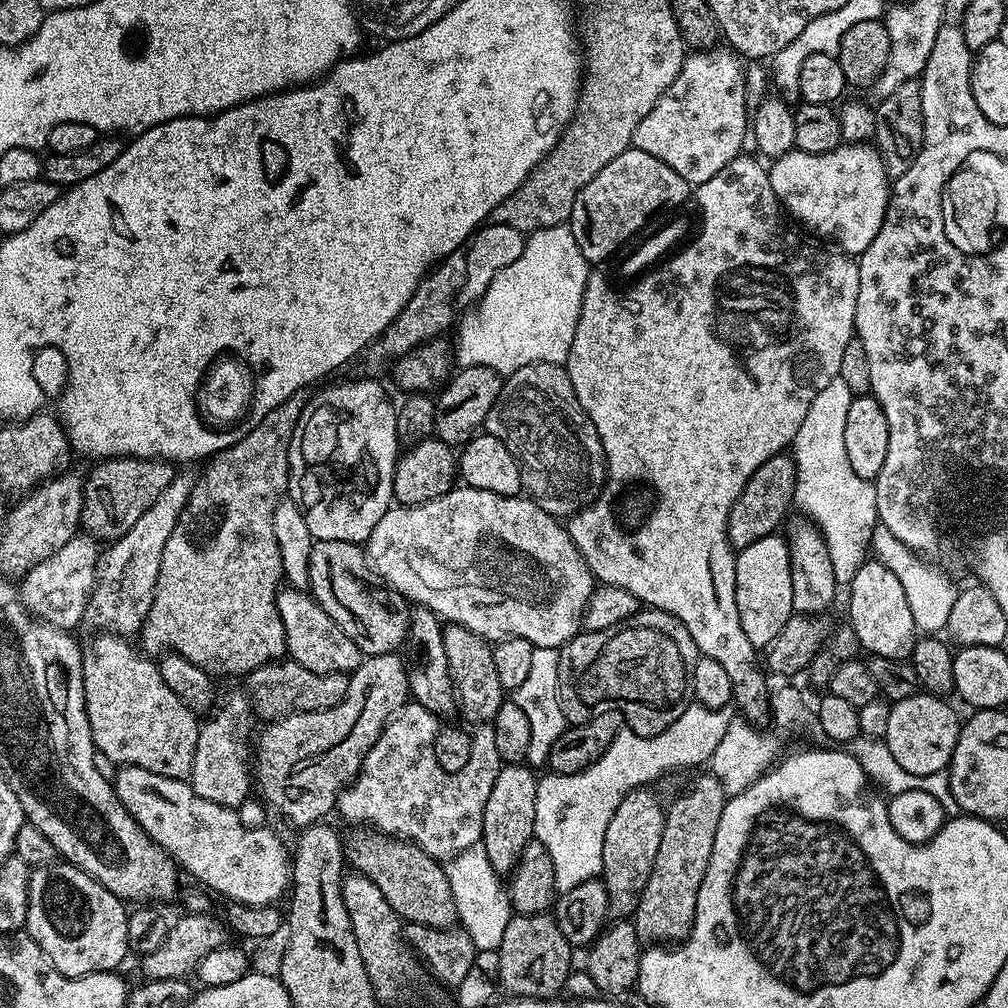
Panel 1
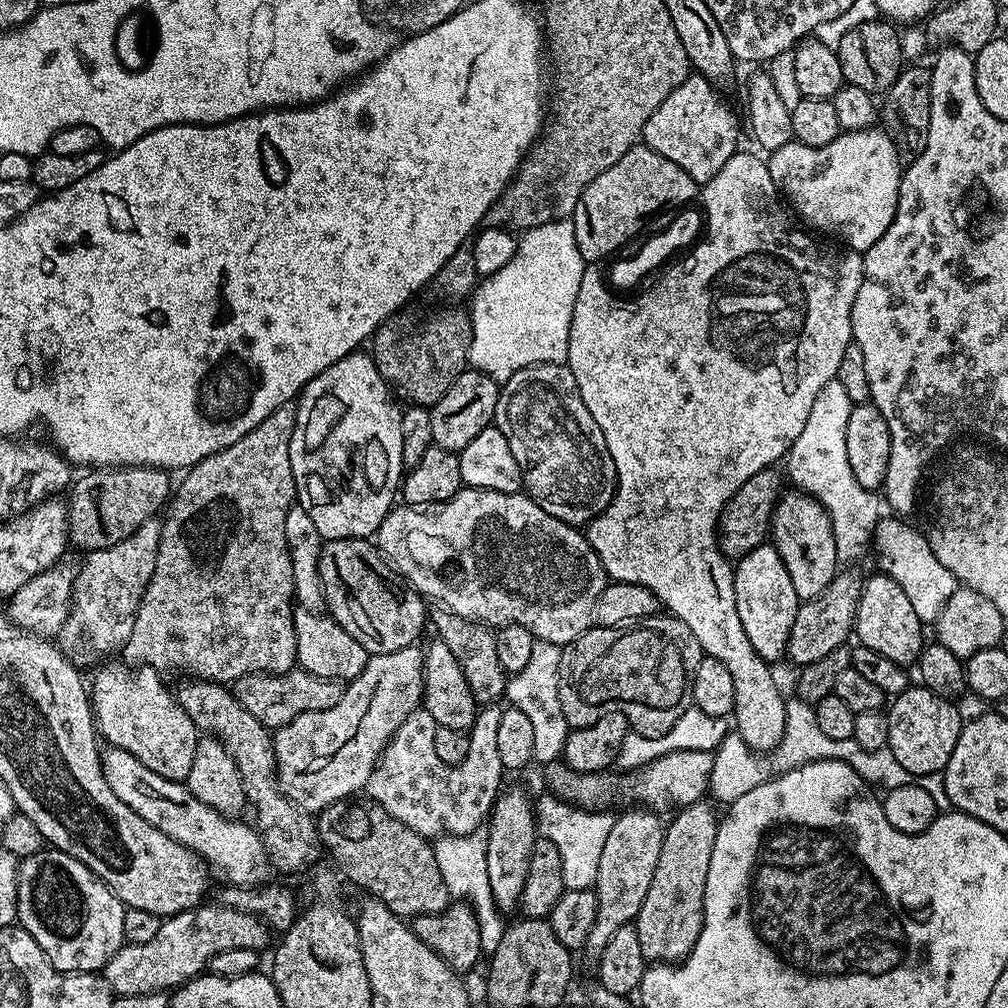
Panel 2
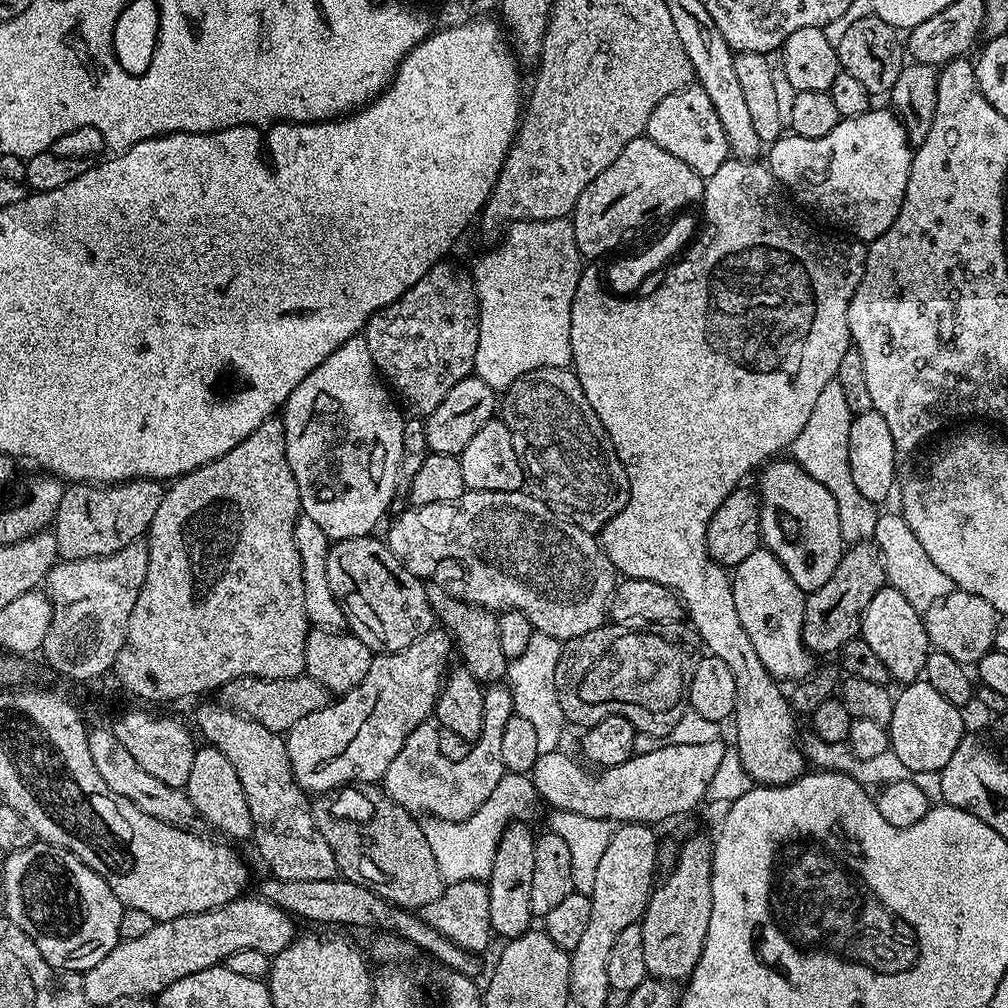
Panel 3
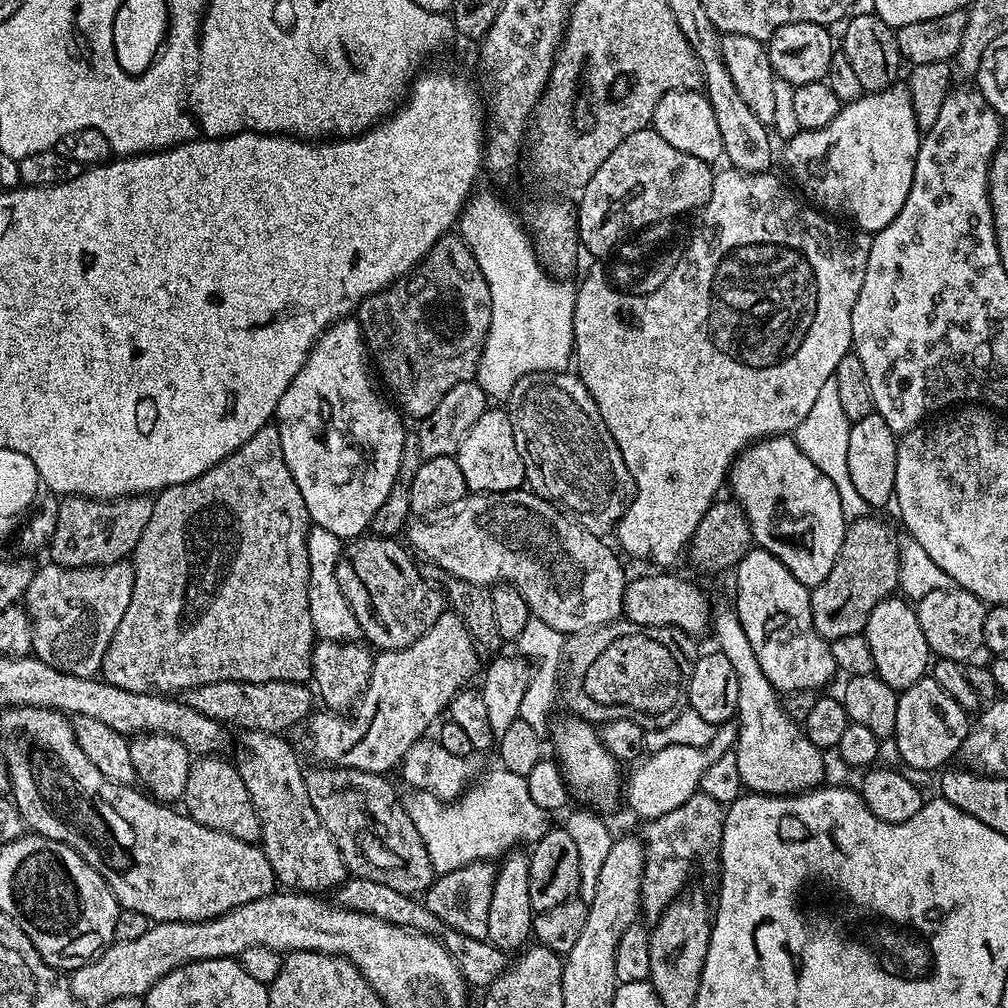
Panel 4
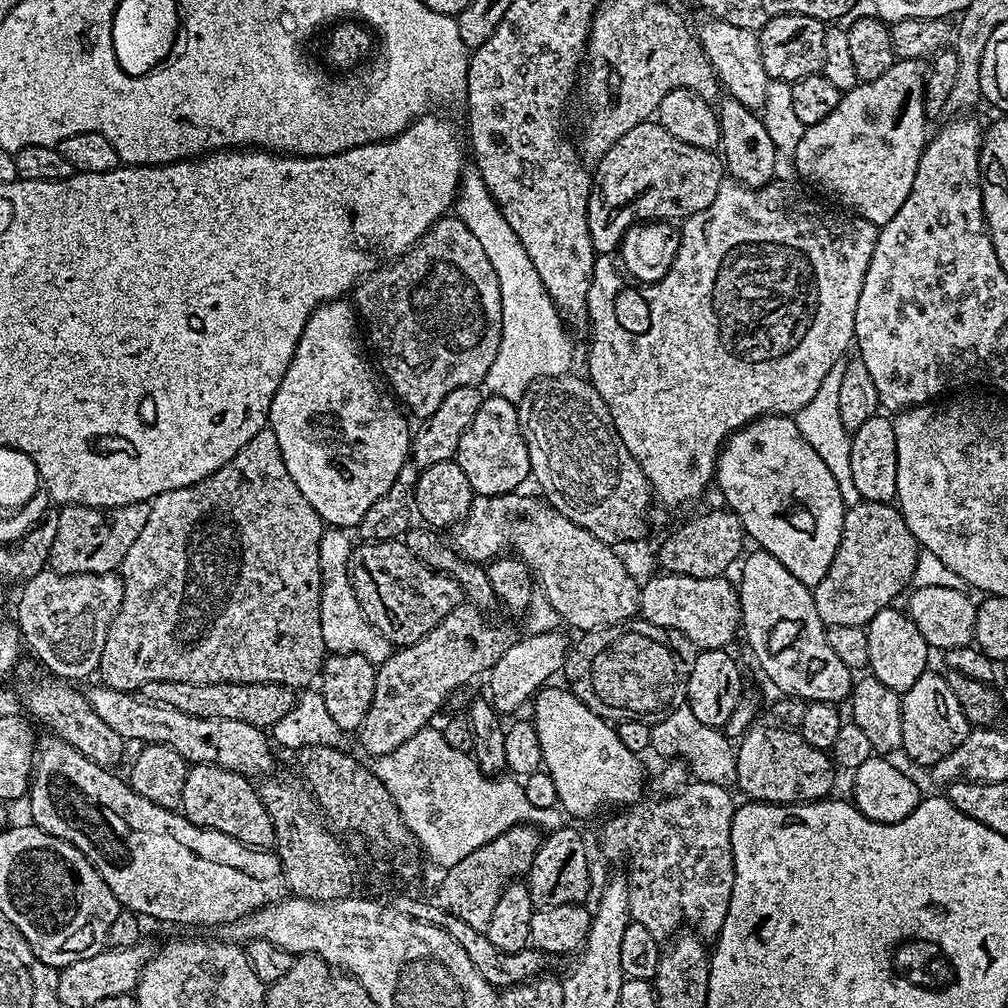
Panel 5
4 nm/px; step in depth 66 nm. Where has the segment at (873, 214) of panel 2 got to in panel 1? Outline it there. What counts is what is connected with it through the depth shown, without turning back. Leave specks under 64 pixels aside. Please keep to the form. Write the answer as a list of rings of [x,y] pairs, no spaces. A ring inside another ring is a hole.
[[[871,143],[862,144],[841,144],[840,147],[830,150],[826,154],[806,154],[799,150],[793,150],[780,156],[778,159],[771,161],[768,168],[768,177],[770,178],[770,186],[774,190],[774,194],[779,198],[783,211],[789,217],[792,216],[796,220],[801,220],[806,227],[812,232],[817,232],[820,236],[825,236],[839,251],[848,253],[849,256],[856,258],[860,253],[866,250],[866,246],[870,246],[870,242],[874,242],[874,238],[878,238],[878,230],[882,230],[882,222],[886,218],[886,210],[888,209],[888,198],[890,195],[890,177],[888,171],[884,168],[884,159],[880,157],[880,151]]]

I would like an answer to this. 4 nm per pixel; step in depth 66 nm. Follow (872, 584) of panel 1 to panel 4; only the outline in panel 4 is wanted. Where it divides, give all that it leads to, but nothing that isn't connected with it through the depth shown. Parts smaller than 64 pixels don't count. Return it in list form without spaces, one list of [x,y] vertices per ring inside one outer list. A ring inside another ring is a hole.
[[[893,594],[878,602],[862,634],[870,642],[870,654],[874,654],[875,675],[886,682],[886,686],[897,690],[909,688],[929,671],[930,651],[926,635],[916,617],[916,608],[907,599]]]

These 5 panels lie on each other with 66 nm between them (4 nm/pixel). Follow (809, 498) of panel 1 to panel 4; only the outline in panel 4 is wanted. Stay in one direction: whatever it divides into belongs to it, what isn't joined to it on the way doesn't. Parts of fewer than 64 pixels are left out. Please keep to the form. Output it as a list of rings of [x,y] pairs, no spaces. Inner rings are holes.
[[[831,379],[826,382],[826,386],[822,386],[810,414],[802,418],[794,433],[795,442],[806,454],[806,458],[810,458],[810,462],[814,462],[814,466],[818,466],[818,470],[822,470],[822,474],[826,474],[826,478],[834,482],[834,490],[838,490],[838,498],[842,502],[842,514],[848,522],[867,517],[870,512],[866,498],[862,498],[854,482],[850,482],[850,466],[846,462],[846,454],[850,451],[851,429],[852,421],[848,420],[842,411],[842,401],[838,399],[838,386],[835,379]]]

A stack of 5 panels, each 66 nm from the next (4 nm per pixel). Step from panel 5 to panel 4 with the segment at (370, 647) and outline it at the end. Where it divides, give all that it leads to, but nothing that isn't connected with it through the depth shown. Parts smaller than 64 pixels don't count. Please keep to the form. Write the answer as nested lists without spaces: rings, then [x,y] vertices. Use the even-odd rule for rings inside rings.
[[[309,527],[306,554],[310,562],[310,578],[308,579],[310,622],[319,639],[356,642],[362,636],[360,623],[350,602],[346,602],[346,594],[342,594],[342,586],[338,584],[336,577],[336,567],[340,561],[341,551],[342,541],[339,536],[330,534],[330,530],[325,528]]]

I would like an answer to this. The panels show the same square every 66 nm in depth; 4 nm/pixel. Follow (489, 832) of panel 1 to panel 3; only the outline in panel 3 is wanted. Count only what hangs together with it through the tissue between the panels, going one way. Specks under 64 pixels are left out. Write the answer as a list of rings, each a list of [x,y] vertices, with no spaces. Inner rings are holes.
[[[510,823],[497,844],[493,868],[486,881],[490,894],[490,926],[505,941],[518,938],[533,927],[534,913],[530,906],[530,886],[534,886],[534,850],[536,836],[527,823]]]

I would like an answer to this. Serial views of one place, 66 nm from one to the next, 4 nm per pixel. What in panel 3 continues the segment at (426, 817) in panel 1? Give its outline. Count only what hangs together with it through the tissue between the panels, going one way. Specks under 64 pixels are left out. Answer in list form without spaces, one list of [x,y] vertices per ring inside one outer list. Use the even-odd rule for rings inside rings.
[[[504,686],[484,688],[484,721],[479,740],[469,747],[460,763],[447,763],[438,748],[439,729],[430,722],[419,724],[407,736],[403,748],[390,762],[382,786],[389,797],[415,816],[427,816],[446,821],[462,821],[478,810],[506,773],[502,762],[502,733],[506,722],[514,715],[512,696]]]

